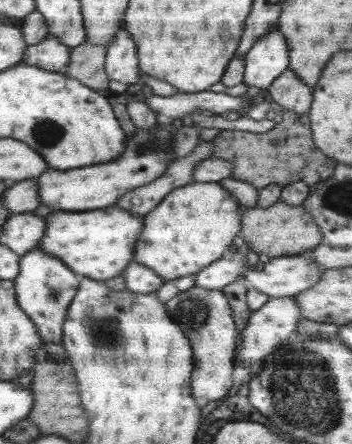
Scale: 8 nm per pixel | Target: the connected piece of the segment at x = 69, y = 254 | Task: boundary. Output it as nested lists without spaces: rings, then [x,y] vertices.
[[[109,206],[81,212],[55,211],[45,220],[45,234],[40,238],[37,250],[59,257],[80,278],[104,281],[121,275],[133,261],[135,246],[143,230],[144,217]]]

